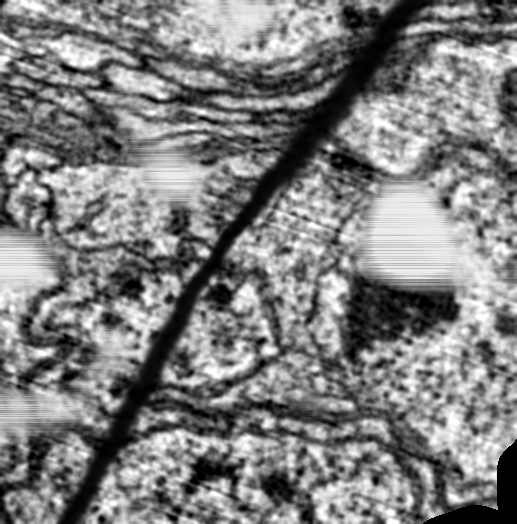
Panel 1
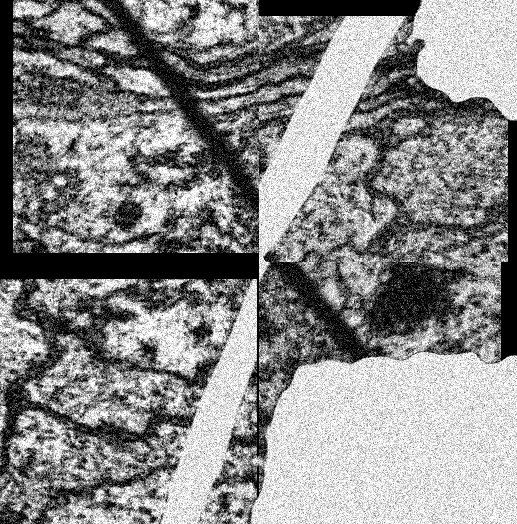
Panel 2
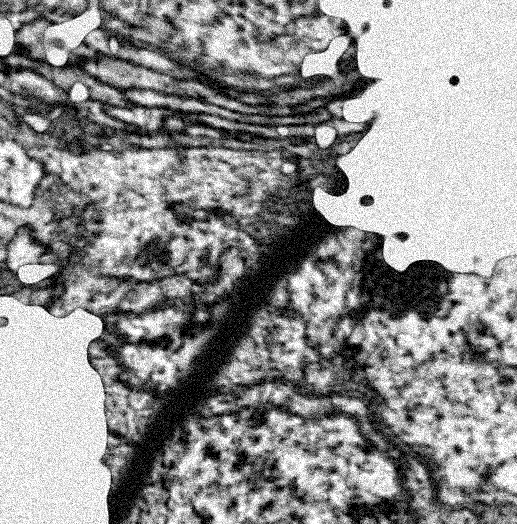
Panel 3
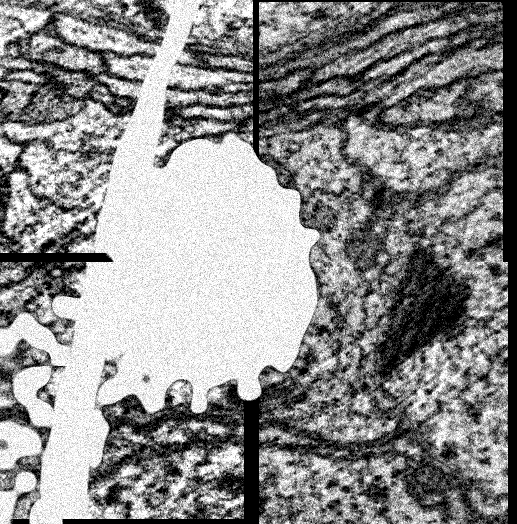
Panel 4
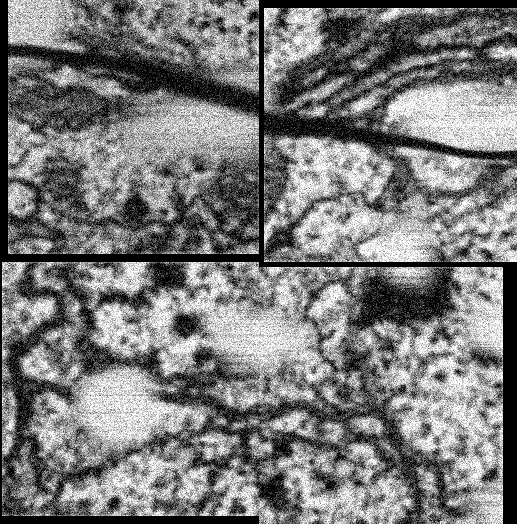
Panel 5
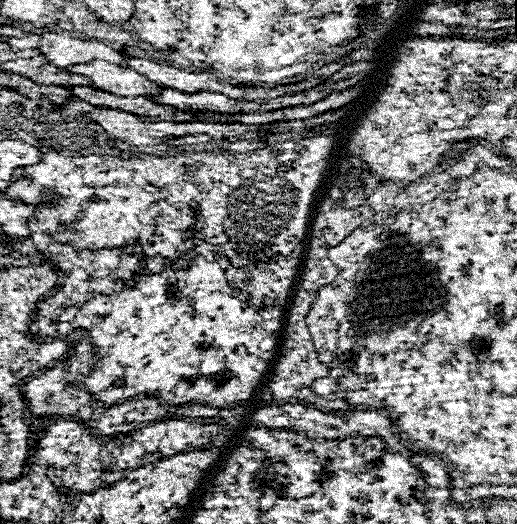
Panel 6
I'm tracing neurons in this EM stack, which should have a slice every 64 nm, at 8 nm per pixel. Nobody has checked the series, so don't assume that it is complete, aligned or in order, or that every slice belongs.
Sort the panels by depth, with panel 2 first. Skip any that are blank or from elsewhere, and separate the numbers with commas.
2, 3, 5, 6, 1, 4

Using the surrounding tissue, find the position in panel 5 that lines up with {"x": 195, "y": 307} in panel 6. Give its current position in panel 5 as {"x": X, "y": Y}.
{"x": 177, "y": 275}

